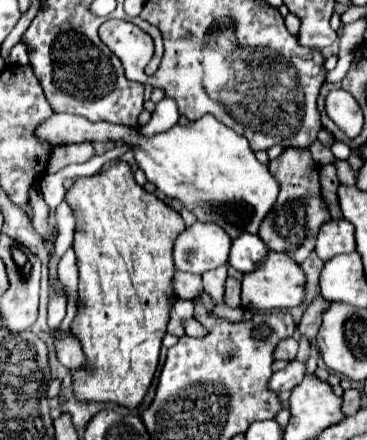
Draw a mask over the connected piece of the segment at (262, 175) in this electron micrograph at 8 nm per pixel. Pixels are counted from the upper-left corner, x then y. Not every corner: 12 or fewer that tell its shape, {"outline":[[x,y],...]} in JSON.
{"outline":[[53,114],[51,146],[133,144],[151,184],[231,238],[257,234],[279,182],[209,114],[145,138]]}

